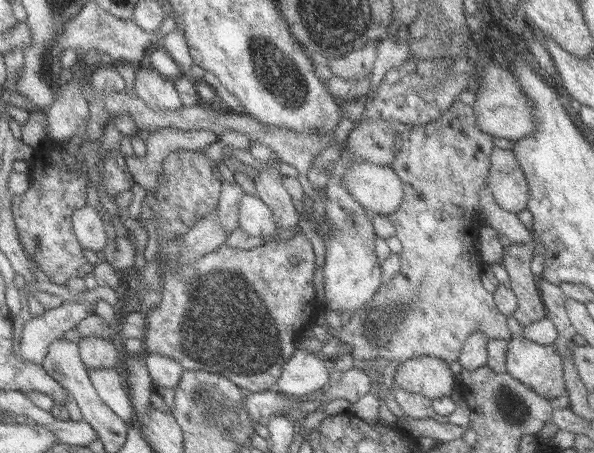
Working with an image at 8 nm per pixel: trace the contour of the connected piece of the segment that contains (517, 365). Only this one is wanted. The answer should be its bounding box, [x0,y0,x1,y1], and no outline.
[506,336,564,400]

